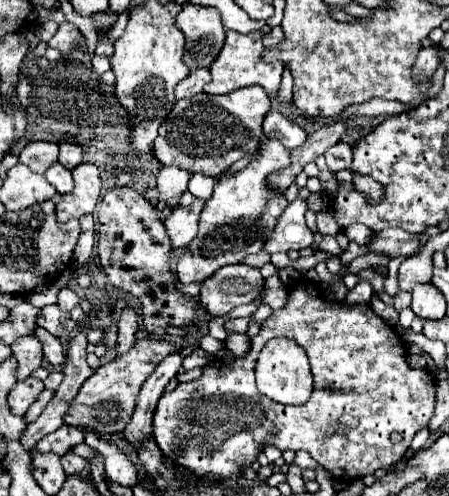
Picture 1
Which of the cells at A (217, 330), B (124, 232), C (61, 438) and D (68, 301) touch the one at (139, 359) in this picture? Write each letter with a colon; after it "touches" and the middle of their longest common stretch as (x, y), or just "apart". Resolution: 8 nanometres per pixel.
A: apart
B: touches (158, 338)
C: touches (75, 427)
D: apart

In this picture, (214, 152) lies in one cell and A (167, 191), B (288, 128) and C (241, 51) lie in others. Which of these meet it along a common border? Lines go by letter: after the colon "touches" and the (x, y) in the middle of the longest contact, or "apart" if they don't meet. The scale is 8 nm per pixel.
A: touches (177, 167)
B: touches (262, 123)
C: touches (238, 89)

